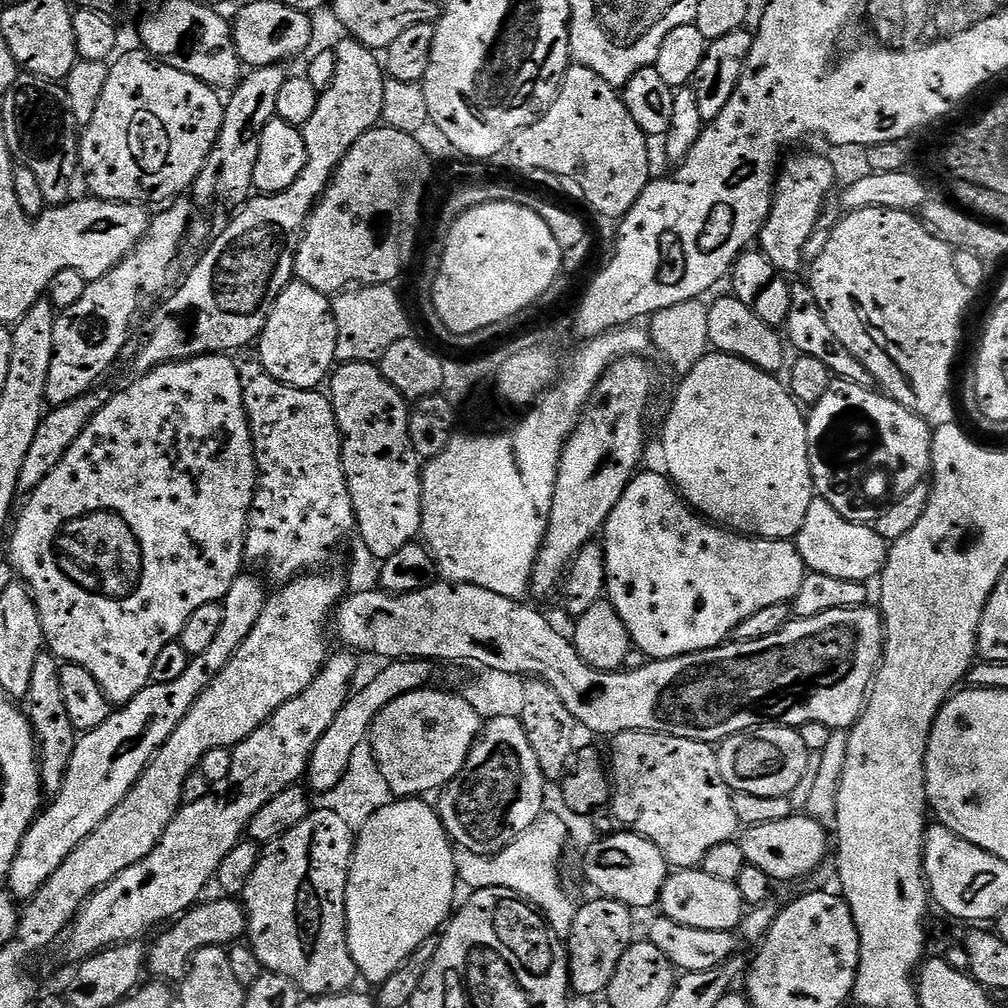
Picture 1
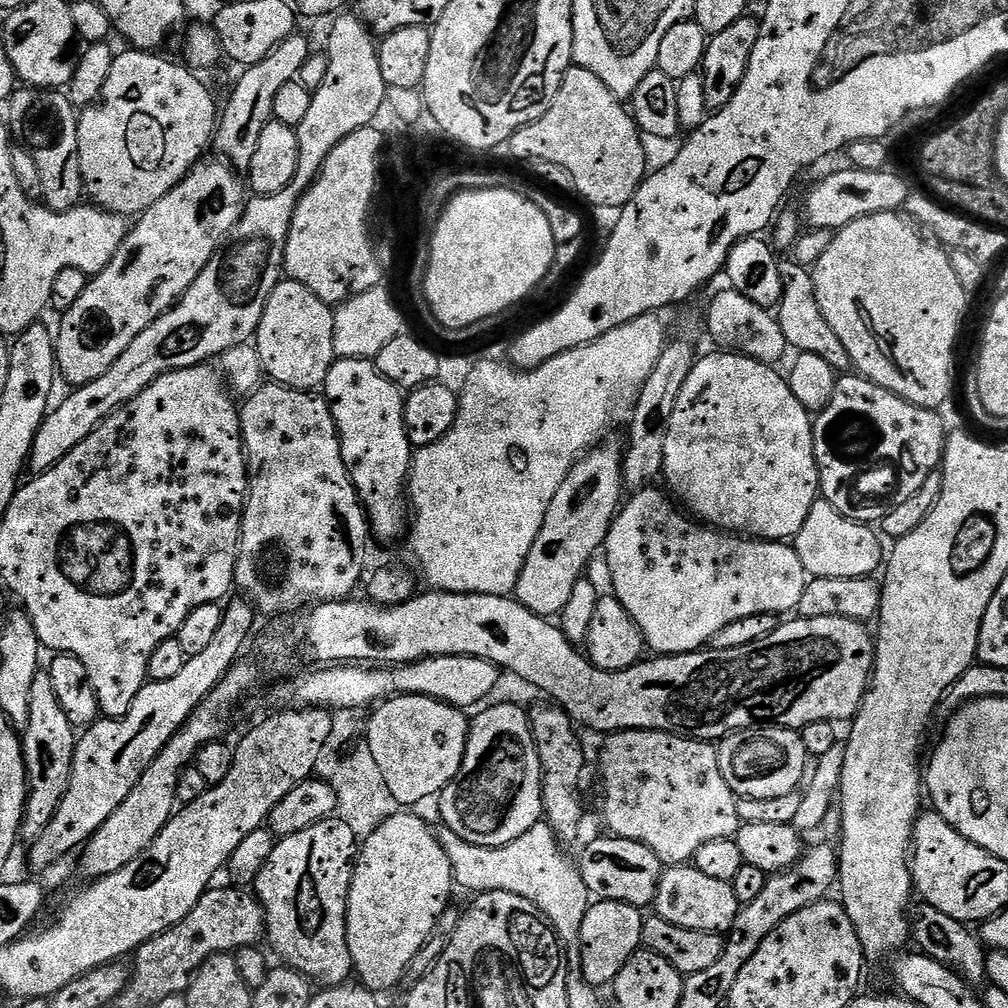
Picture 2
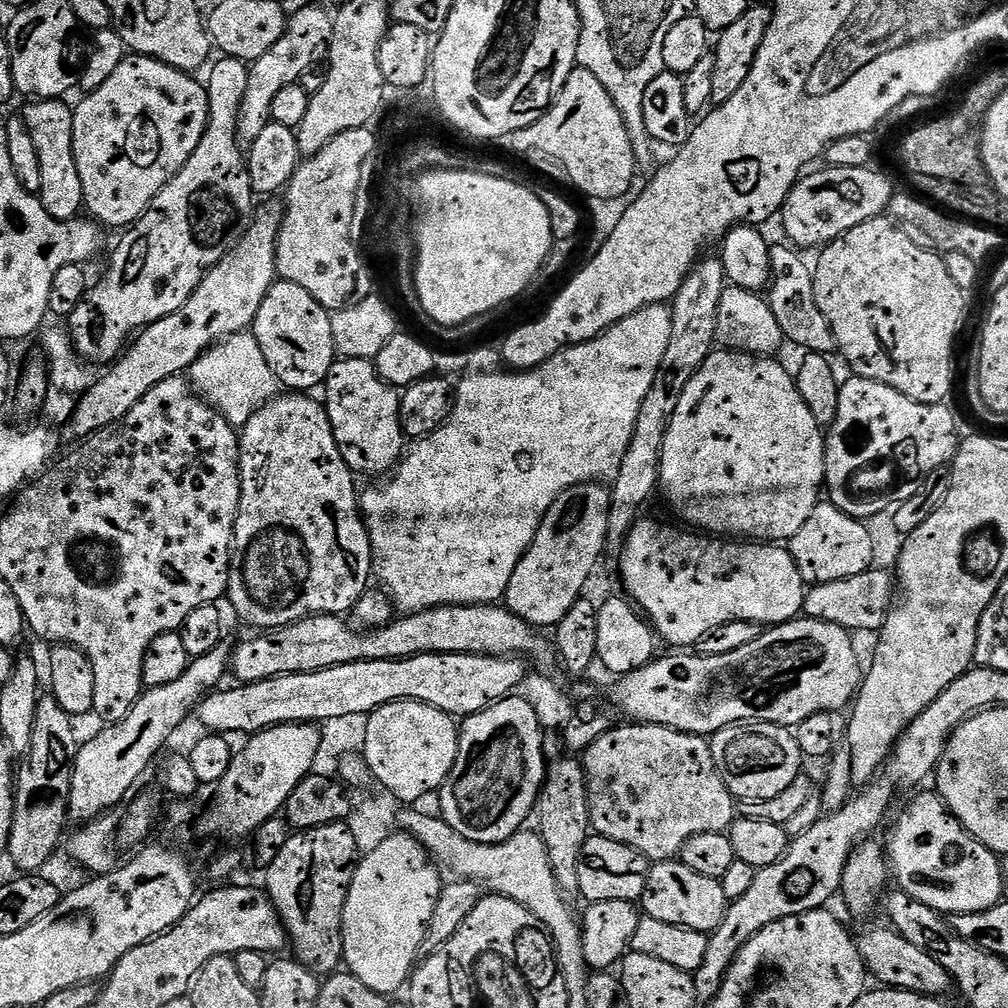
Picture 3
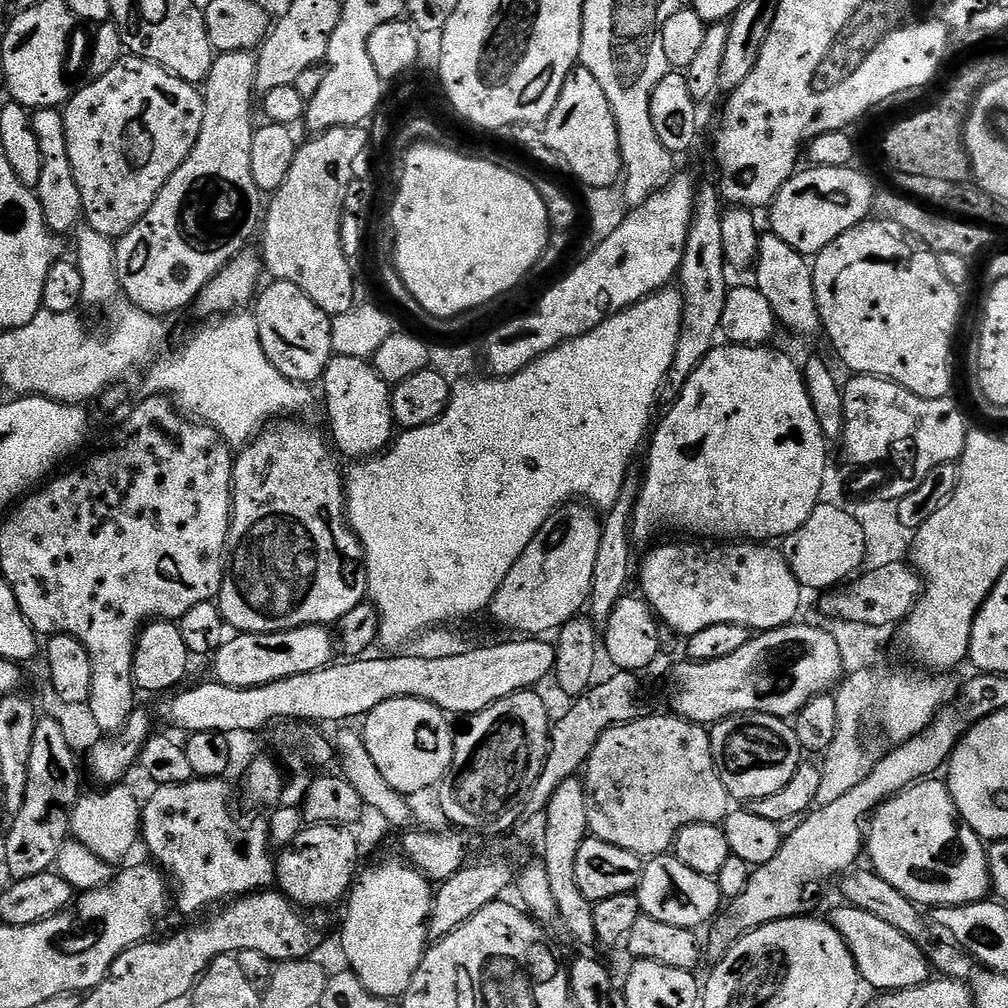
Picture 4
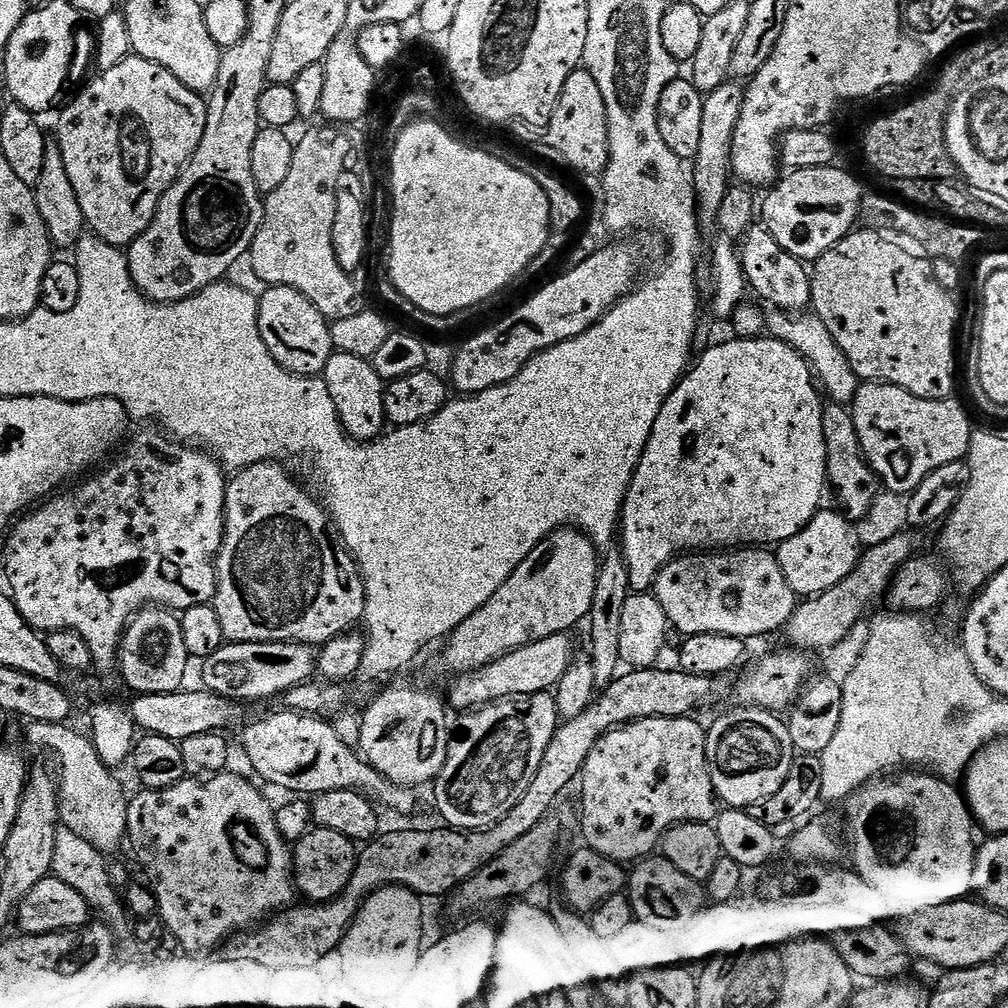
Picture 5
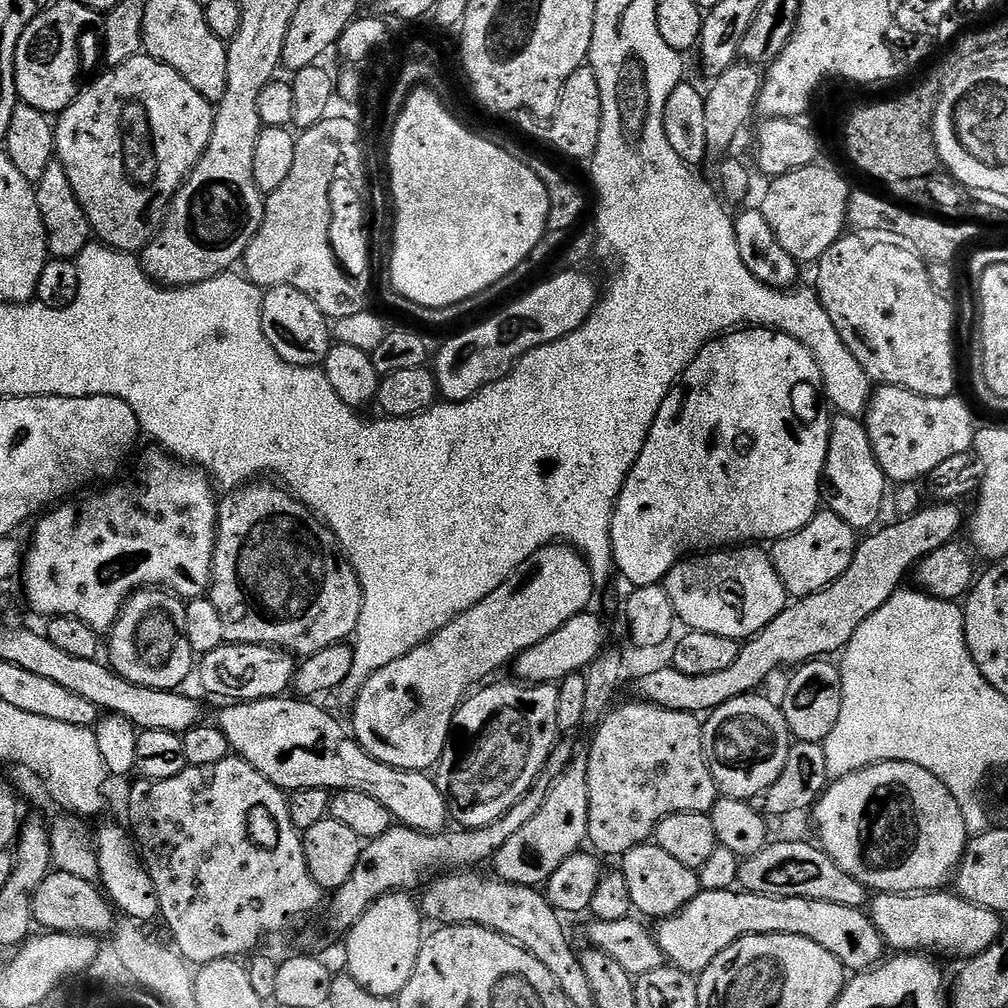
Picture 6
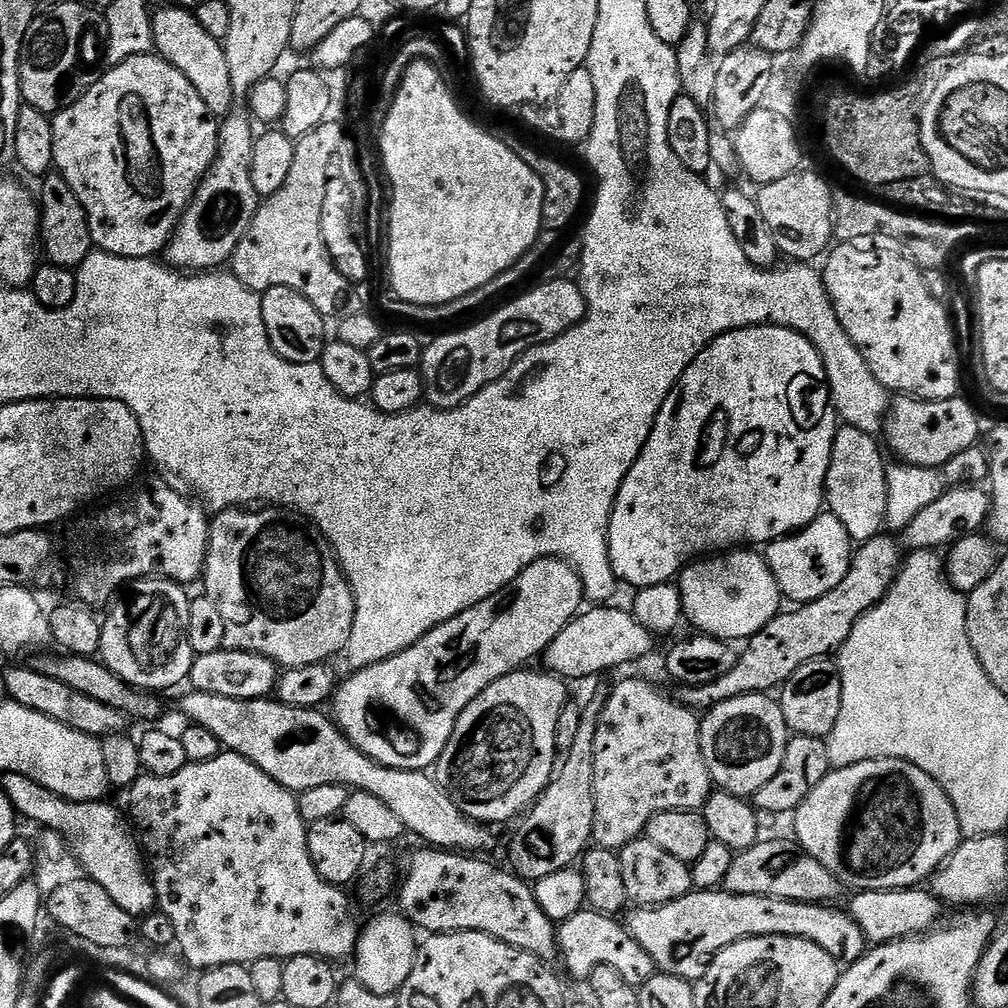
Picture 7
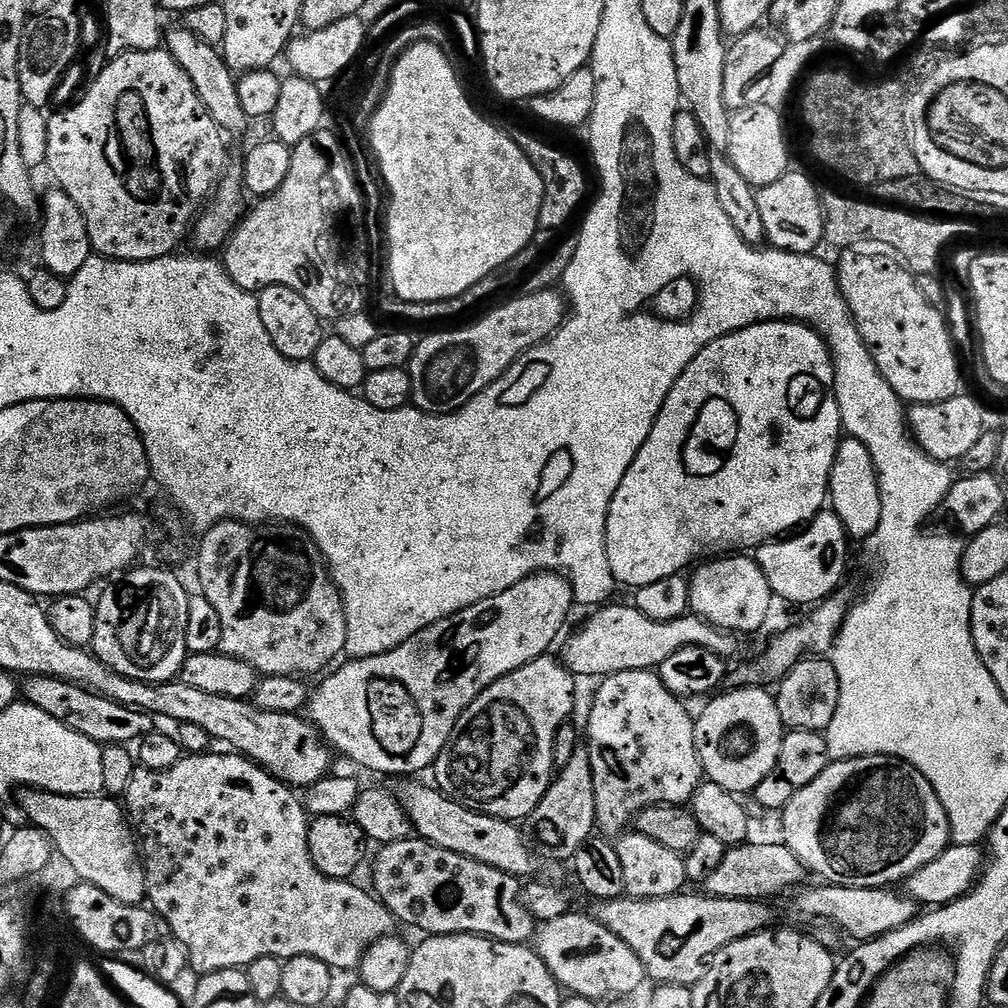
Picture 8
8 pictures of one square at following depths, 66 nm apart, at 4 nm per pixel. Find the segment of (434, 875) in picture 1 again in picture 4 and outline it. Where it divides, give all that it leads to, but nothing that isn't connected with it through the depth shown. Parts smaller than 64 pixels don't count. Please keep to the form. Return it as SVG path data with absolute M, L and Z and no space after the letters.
M399 862L400 864L380 864L377 868L372 868L369 872L361 871L358 879L353 883L350 889L350 895L347 897L348 913L344 916L344 956L348 959L347 967L355 976L360 979L362 986L366 986L366 990L370 990L370 994L381 996L385 1002L392 1002L392 999L403 997L408 991L410 982L414 978L414 974L418 970L418 966L422 962L424 953L430 944L428 934L428 916L432 912L432 897L434 895L433 885L428 881L421 872L416 871L411 864L407 862Z

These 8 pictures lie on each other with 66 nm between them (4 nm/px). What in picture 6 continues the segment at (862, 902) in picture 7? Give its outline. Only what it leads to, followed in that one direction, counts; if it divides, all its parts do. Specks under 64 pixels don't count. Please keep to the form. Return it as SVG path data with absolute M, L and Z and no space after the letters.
M948 891L882 892L873 895L870 900L870 915L885 945L896 954L971 958L982 954L995 940L1000 939L1001 913L972 904L955 891Z

